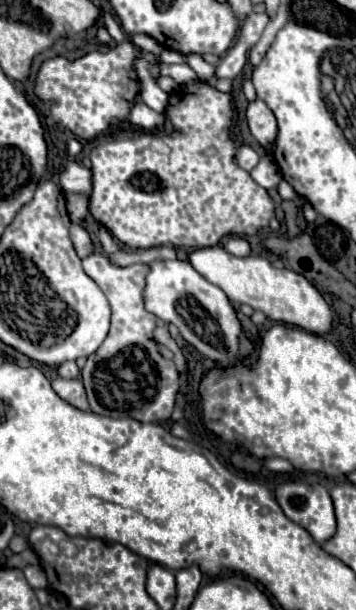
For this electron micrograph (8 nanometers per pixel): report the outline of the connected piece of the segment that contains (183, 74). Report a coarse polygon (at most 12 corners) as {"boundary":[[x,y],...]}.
{"boundary":[[161,65],[161,75],[179,85],[199,81],[189,65]]}

